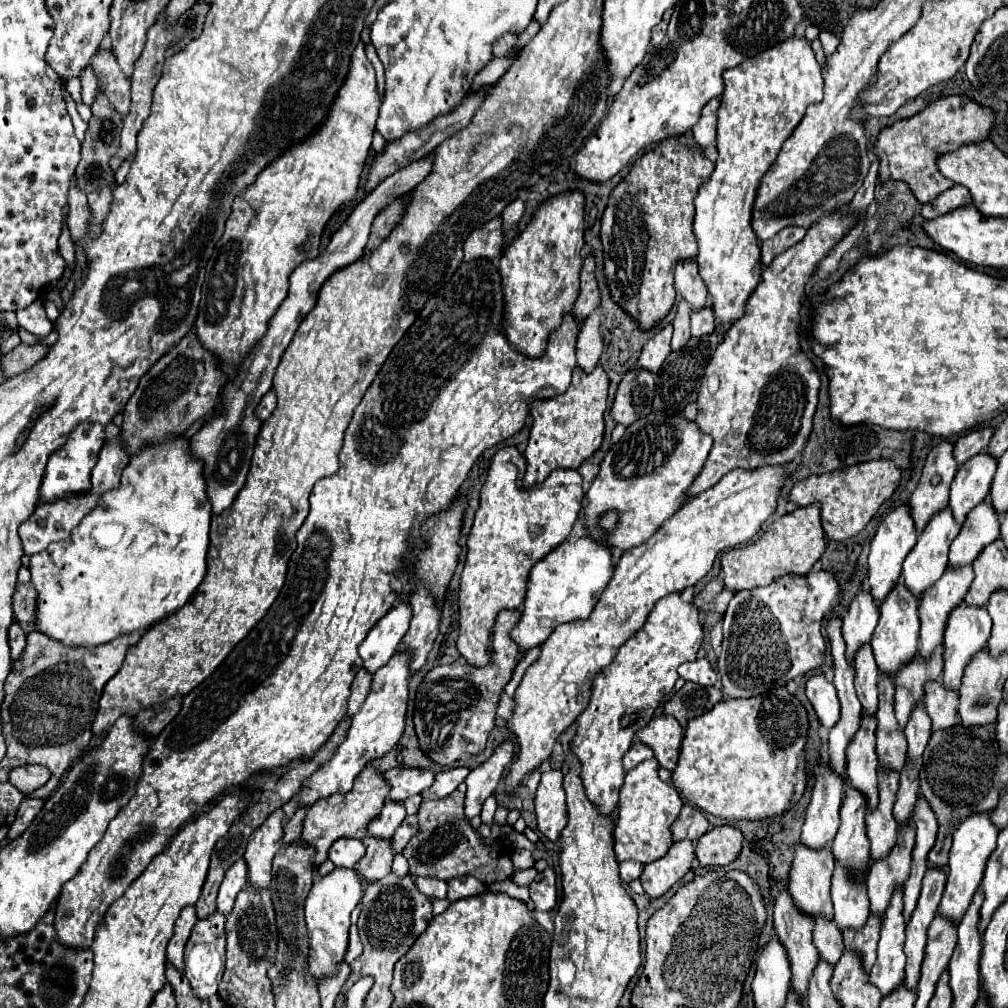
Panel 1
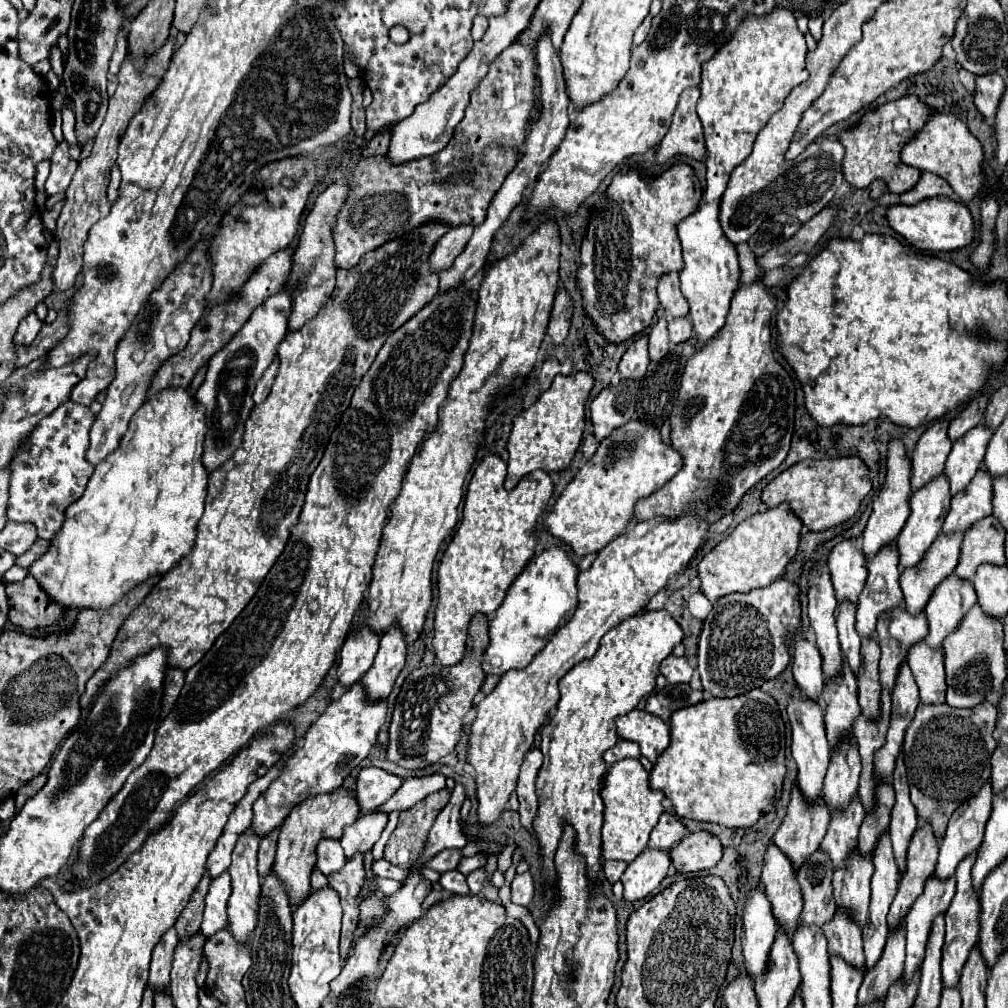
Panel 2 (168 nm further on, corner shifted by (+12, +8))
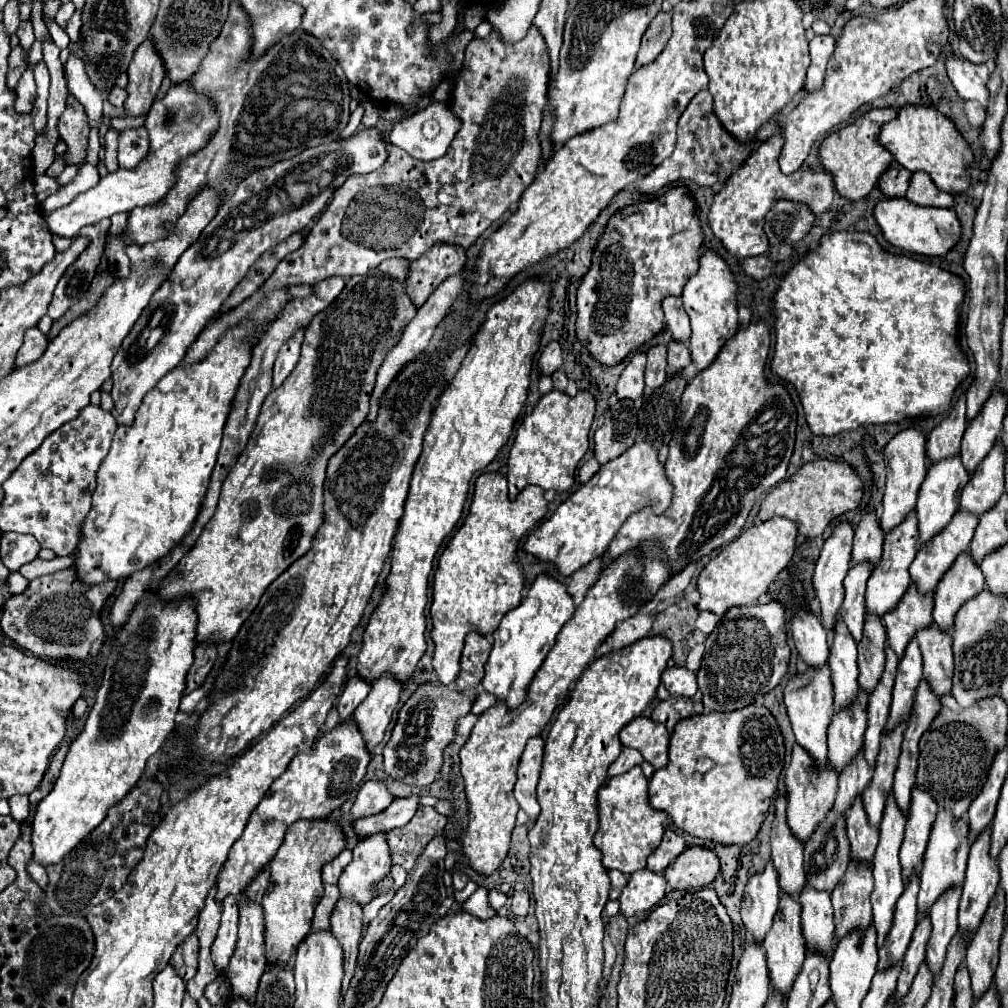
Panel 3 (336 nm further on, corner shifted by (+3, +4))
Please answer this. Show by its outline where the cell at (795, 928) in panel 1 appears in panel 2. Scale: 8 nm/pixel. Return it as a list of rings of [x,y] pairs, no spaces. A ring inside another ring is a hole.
[[[770,843],[764,853],[762,885],[772,903],[778,925],[792,935],[802,913],[802,893],[798,889],[792,861],[774,843]]]

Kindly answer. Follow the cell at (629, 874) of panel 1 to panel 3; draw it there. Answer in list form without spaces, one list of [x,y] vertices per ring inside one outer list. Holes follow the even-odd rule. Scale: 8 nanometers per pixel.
[[[609,871],[609,877],[611,877],[611,885],[613,885],[609,897],[611,899],[617,899],[621,895],[623,887],[627,885],[627,875],[625,873],[619,873],[619,871]]]

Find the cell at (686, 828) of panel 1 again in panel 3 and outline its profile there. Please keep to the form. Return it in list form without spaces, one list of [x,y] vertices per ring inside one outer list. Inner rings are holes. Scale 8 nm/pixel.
[[[667,829],[665,831],[665,835],[663,835],[663,841],[661,841],[661,845],[649,855],[649,859],[647,859],[647,867],[651,869],[651,871],[665,871],[667,869],[667,865],[679,855],[679,853],[683,853],[685,851],[685,839],[675,831],[675,829]]]

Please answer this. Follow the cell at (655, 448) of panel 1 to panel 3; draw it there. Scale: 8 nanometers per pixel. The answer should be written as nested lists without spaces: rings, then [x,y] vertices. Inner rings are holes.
[[[639,441],[617,459],[601,465],[587,483],[581,483],[545,523],[529,533],[523,549],[537,555],[541,561],[553,561],[563,575],[571,575],[609,549],[629,515],[647,505],[651,505],[655,513],[663,513],[669,507],[671,497],[673,485],[657,457],[657,449],[647,441]]]

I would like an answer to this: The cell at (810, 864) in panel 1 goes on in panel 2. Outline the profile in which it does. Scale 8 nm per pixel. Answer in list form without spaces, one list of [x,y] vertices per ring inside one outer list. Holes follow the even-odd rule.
[[[794,785],[790,791],[786,817],[784,817],[782,825],[778,827],[778,831],[774,833],[772,841],[780,847],[780,851],[784,851],[790,857],[790,861],[794,863],[794,869],[798,869],[820,847],[820,843],[826,835],[828,823],[830,823],[830,809],[826,809],[826,803],[822,799],[818,799],[818,801],[814,801],[814,805],[806,805],[806,799],[802,797],[802,793],[798,793],[798,785]]]

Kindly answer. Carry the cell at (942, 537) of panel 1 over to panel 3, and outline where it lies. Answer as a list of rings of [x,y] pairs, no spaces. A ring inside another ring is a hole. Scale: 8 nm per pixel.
[[[959,457],[955,459],[943,459],[935,465],[929,467],[927,477],[919,489],[919,499],[917,499],[917,521],[919,521],[919,541],[921,545],[925,545],[927,541],[931,541],[937,533],[941,533],[949,521],[953,519],[953,515],[959,509],[959,497],[961,497],[961,489],[967,485],[969,475],[963,469]]]

